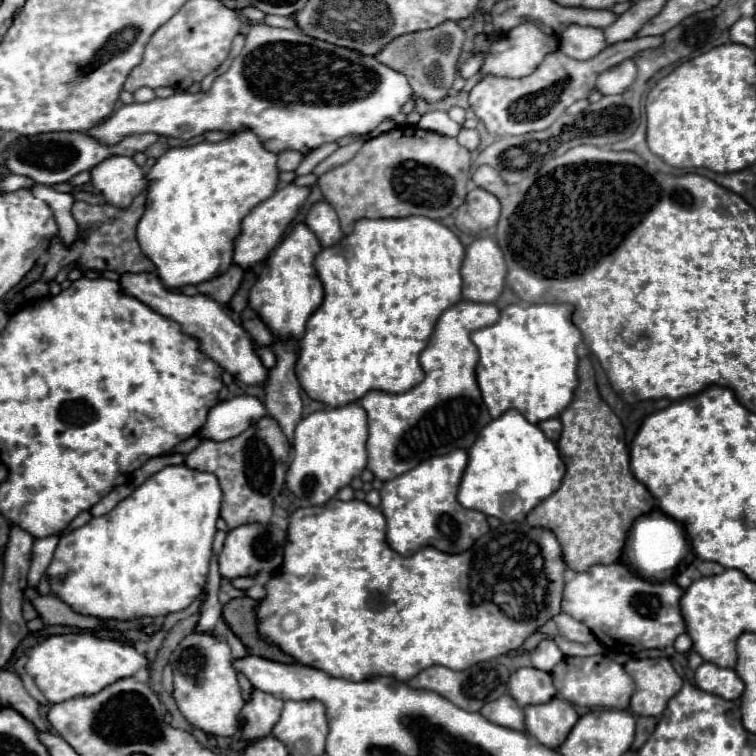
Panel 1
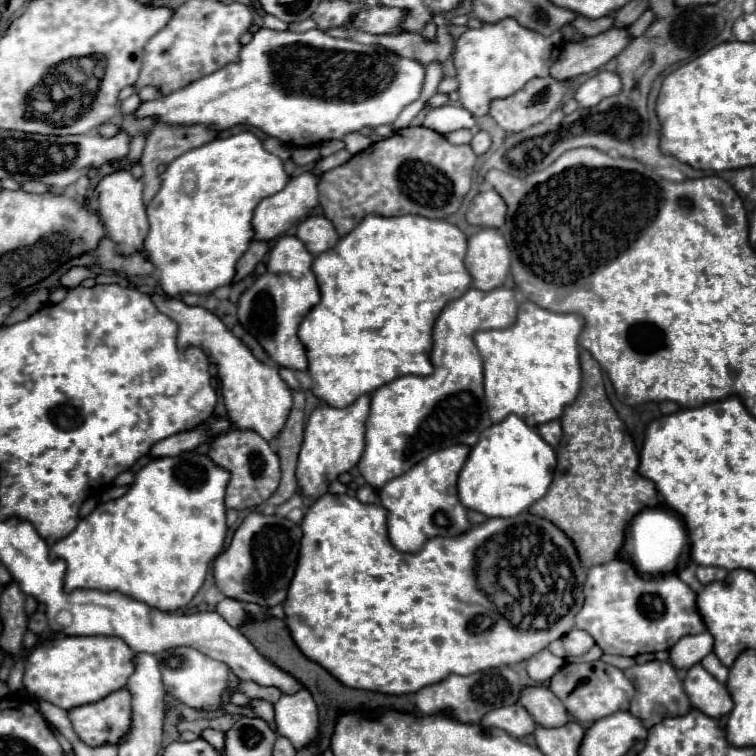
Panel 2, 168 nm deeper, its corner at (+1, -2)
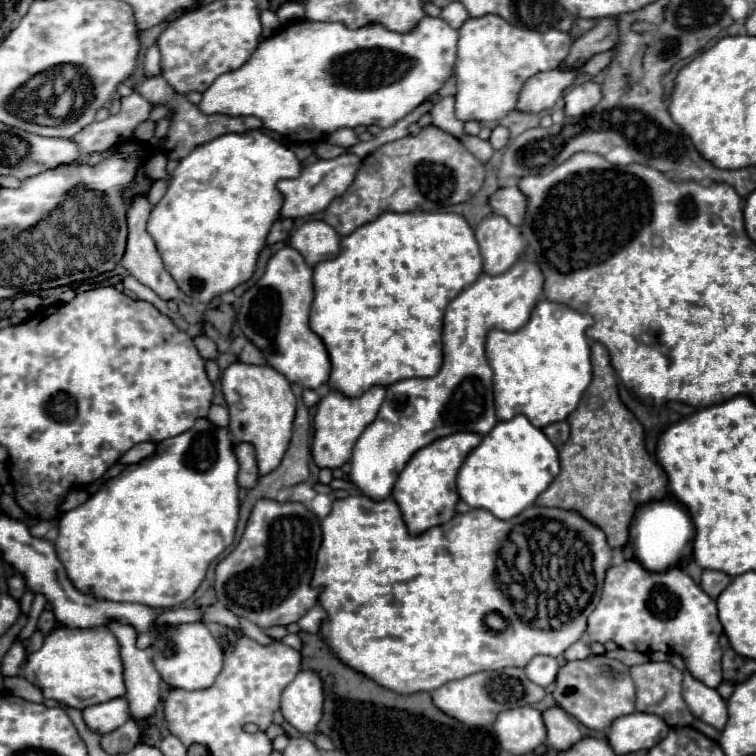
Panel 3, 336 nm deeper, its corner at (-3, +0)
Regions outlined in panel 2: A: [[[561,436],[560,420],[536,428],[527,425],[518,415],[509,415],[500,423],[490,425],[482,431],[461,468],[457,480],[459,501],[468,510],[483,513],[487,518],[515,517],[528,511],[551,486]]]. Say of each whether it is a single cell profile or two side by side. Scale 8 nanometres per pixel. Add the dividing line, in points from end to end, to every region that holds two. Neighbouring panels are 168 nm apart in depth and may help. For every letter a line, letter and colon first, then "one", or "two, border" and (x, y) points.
A: two, border (537, 428), (538, 434), (555, 450)

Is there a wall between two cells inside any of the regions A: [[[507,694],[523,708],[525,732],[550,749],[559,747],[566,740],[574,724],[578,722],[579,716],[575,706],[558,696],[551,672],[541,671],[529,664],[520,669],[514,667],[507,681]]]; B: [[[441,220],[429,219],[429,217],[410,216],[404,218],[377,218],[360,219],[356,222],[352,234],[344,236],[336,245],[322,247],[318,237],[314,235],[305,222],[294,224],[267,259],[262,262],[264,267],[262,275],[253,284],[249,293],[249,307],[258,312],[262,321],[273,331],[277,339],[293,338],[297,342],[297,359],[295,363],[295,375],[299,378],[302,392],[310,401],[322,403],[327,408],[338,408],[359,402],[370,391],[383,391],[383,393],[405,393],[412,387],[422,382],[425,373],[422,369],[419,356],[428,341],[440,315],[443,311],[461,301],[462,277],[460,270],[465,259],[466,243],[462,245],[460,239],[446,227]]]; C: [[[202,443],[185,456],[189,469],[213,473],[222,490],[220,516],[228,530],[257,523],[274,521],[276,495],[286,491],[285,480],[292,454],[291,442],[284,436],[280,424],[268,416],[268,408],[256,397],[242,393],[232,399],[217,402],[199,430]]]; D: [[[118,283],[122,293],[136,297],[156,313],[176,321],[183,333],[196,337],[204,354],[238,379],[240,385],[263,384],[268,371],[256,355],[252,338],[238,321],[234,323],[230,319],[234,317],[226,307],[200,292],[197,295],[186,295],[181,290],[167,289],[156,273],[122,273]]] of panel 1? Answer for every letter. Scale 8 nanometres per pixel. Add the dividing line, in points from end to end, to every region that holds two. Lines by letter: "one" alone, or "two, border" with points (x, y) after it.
A: two, border (557, 695), (552, 696), (546, 702), (526, 704), (523, 708)
B: two, border (323, 247), (313, 259), (323, 290), (322, 300), (305, 322), (303, 334), (296, 341)
C: two, border (267, 416), (262, 416), (235, 436), (225, 440), (207, 438), (203, 440)
D: one

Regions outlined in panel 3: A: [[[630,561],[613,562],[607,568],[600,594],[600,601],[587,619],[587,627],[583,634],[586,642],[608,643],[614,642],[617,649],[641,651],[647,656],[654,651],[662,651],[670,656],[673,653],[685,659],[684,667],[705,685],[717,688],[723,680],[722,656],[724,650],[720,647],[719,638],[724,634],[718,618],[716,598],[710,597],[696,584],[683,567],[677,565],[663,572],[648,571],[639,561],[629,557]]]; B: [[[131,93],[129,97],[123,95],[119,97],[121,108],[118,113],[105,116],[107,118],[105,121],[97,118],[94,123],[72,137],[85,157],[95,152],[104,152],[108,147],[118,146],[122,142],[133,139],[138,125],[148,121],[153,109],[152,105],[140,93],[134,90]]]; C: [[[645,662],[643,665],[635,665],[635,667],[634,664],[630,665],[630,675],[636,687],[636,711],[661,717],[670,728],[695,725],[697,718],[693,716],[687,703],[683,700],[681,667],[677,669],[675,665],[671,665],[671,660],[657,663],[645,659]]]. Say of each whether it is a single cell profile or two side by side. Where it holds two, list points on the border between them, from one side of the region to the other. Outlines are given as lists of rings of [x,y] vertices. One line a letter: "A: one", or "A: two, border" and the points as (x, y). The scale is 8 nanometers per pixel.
A: one
B: one
C: one

